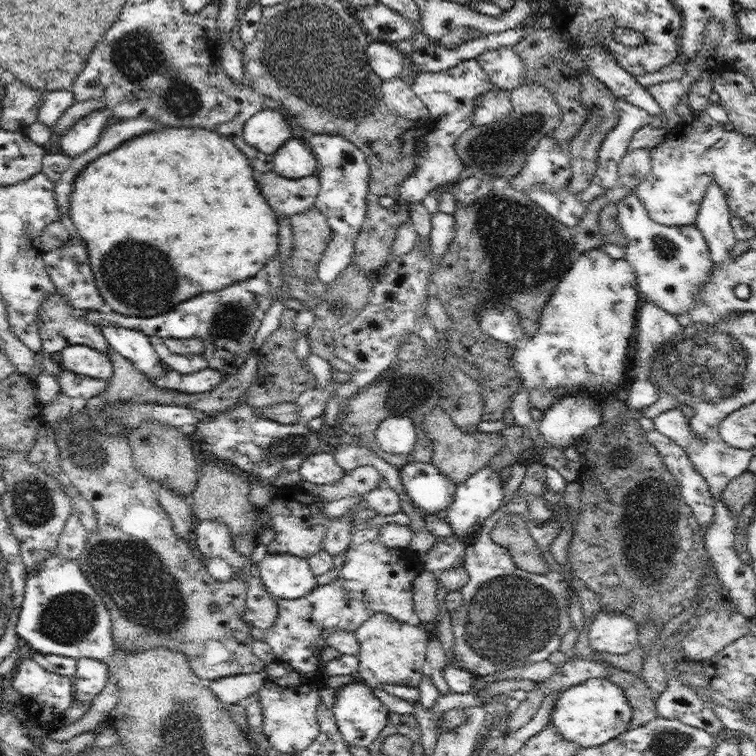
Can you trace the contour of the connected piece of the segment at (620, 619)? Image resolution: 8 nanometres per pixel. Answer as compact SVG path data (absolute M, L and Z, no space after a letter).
M598 611L588 631L590 646L595 651L626 654L638 644L638 626L626 613Z

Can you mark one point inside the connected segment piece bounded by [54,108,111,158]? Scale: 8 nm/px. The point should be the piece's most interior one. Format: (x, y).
(86, 132)

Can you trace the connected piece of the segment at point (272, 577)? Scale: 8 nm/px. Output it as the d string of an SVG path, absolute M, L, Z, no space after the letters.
M288 553L266 554L258 564L259 578L279 599L299 599L317 586L308 559Z

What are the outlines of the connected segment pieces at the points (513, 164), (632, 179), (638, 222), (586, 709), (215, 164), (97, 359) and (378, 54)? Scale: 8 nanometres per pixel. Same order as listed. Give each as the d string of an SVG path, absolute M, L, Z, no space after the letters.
M522 84L511 91L512 110L489 125L472 125L454 143L454 152L463 166L476 164L484 172L492 172L502 185L509 185L522 172L527 157L540 139L549 135L560 122L562 112L546 86Z
M652 149L628 150L622 157L619 164L619 181L624 188L632 190L646 179L651 170L650 152Z
M632 193L617 203L624 238L624 259L636 274L636 288L645 302L654 302L668 314L688 314L698 304L698 292L715 265L702 232L695 225L662 225L649 218L642 202Z
M590 678L563 691L555 701L549 723L569 742L594 748L616 739L629 729L632 710L624 690L606 678Z
M202 127L190 128L162 128L152 130L142 136L126 140L122 146L114 148L114 152L108 152L88 164L76 176L73 192L70 198L69 226L88 246L90 254L90 267L95 276L96 286L100 294L114 312L124 316L156 317L171 311L177 304L200 294L200 292L212 292L220 290L236 280L246 280L258 274L262 266L266 266L277 256L279 238L276 238L276 216L266 198L260 194L258 182L254 178L252 166L248 158L236 148L234 141L224 138L218 132Z
M73 344L61 350L62 365L74 374L92 379L113 378L113 364L106 353L85 344Z
M370 40L367 46L367 57L372 70L383 81L397 77L404 68L405 48Z

